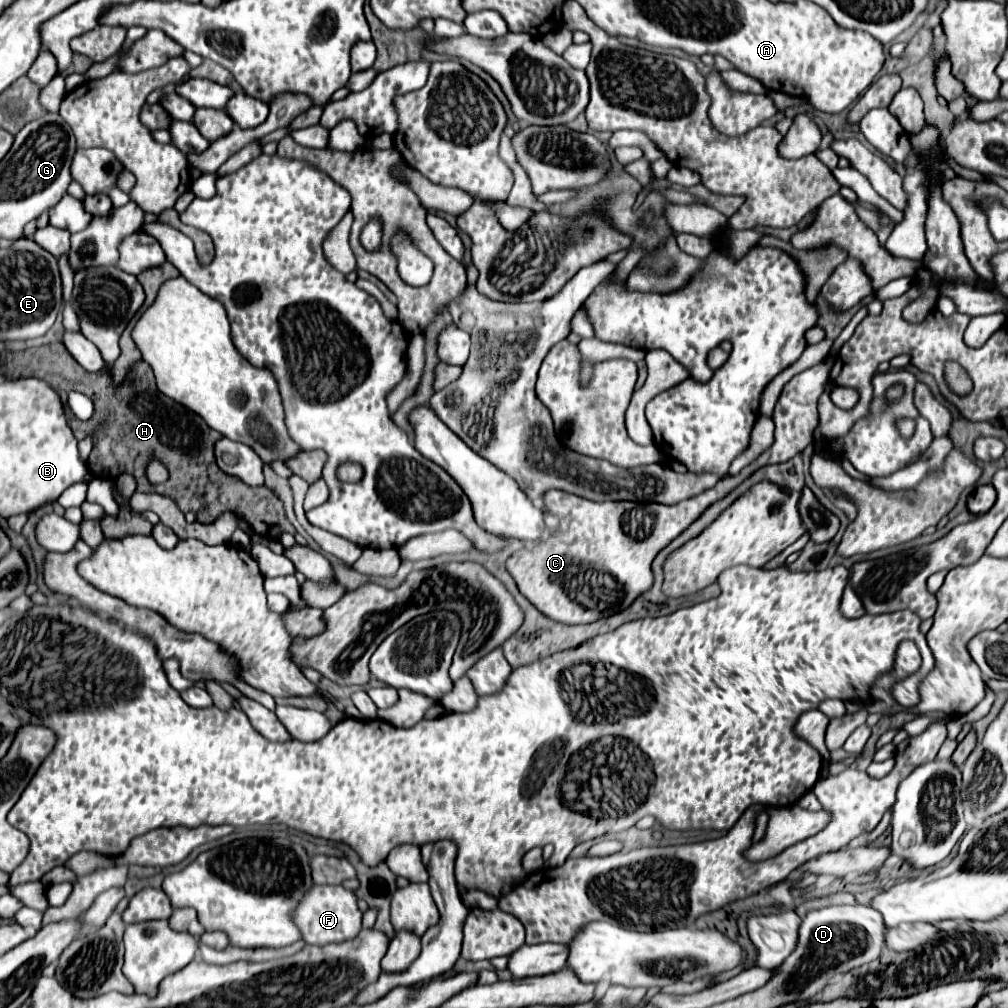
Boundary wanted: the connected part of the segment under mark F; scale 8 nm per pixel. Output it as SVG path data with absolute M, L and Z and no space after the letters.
M312 885L290 917L294 919L294 925L302 931L302 939L308 945L340 943L356 937L362 929L362 911L358 909L356 899L356 893L346 891L342 885Z

